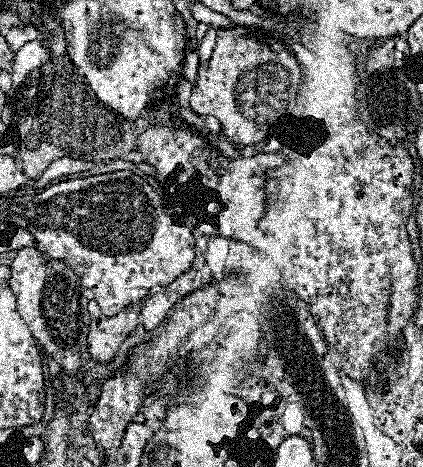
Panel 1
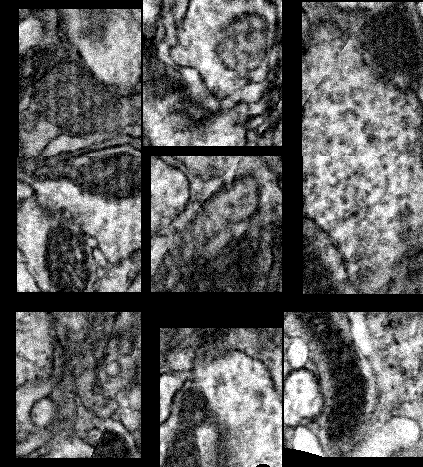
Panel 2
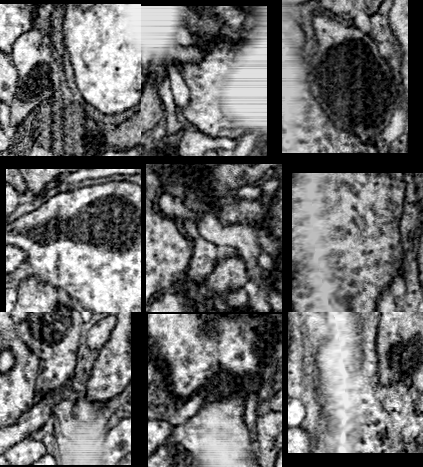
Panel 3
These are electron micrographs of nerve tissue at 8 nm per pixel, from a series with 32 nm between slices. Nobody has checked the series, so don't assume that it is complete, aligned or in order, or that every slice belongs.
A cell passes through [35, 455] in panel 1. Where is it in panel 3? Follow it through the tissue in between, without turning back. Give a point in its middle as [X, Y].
[23, 454]

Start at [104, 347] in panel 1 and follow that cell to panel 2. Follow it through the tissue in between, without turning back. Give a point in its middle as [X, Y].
[113, 285]

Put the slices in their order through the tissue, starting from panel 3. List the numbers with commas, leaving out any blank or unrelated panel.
3, 2, 1

